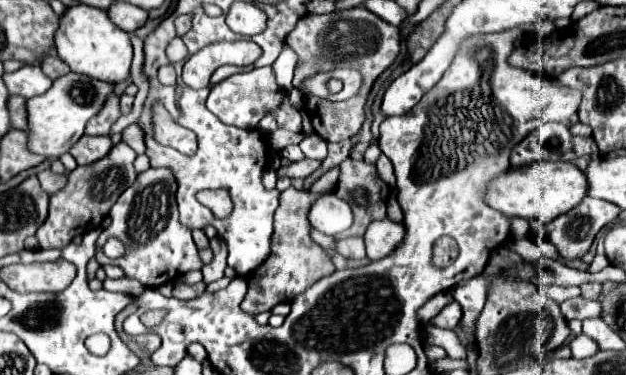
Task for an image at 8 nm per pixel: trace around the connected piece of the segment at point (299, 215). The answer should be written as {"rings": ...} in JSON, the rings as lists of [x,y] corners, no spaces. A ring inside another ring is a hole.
{"rings":[[[286,189],[280,197],[280,207],[274,215],[274,237],[272,237],[272,253],[270,257],[248,277],[248,293],[242,301],[242,309],[246,313],[258,315],[262,311],[270,311],[278,303],[292,303],[300,293],[312,287],[318,279],[334,273],[334,263],[328,253],[312,241],[310,237],[310,221],[308,209],[310,205],[322,197],[324,193],[312,193],[306,189]]]}

